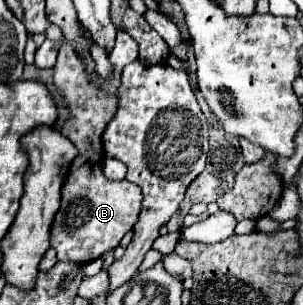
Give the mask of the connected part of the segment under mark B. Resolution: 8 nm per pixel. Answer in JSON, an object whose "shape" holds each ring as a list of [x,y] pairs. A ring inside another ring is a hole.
{"shape":[[[47,26],[47,38],[61,44],[57,64],[53,68],[55,86],[65,96],[65,102],[71,110],[71,118],[61,128],[61,134],[67,136],[79,150],[79,156],[71,162],[67,182],[61,190],[61,208],[55,216],[51,228],[51,246],[57,250],[59,262],[91,262],[101,258],[107,250],[119,246],[121,238],[133,230],[137,216],[141,212],[143,194],[139,186],[131,182],[111,182],[101,172],[101,162],[105,158],[101,136],[117,112],[117,88],[121,84],[121,70],[125,64],[138,58],[137,42],[127,32],[117,32],[117,42],[113,52],[109,54],[113,66],[113,80],[107,82],[105,78],[97,76],[99,80],[91,82],[85,74],[85,66],[73,48],[65,42],[61,30],[57,26]]]}

